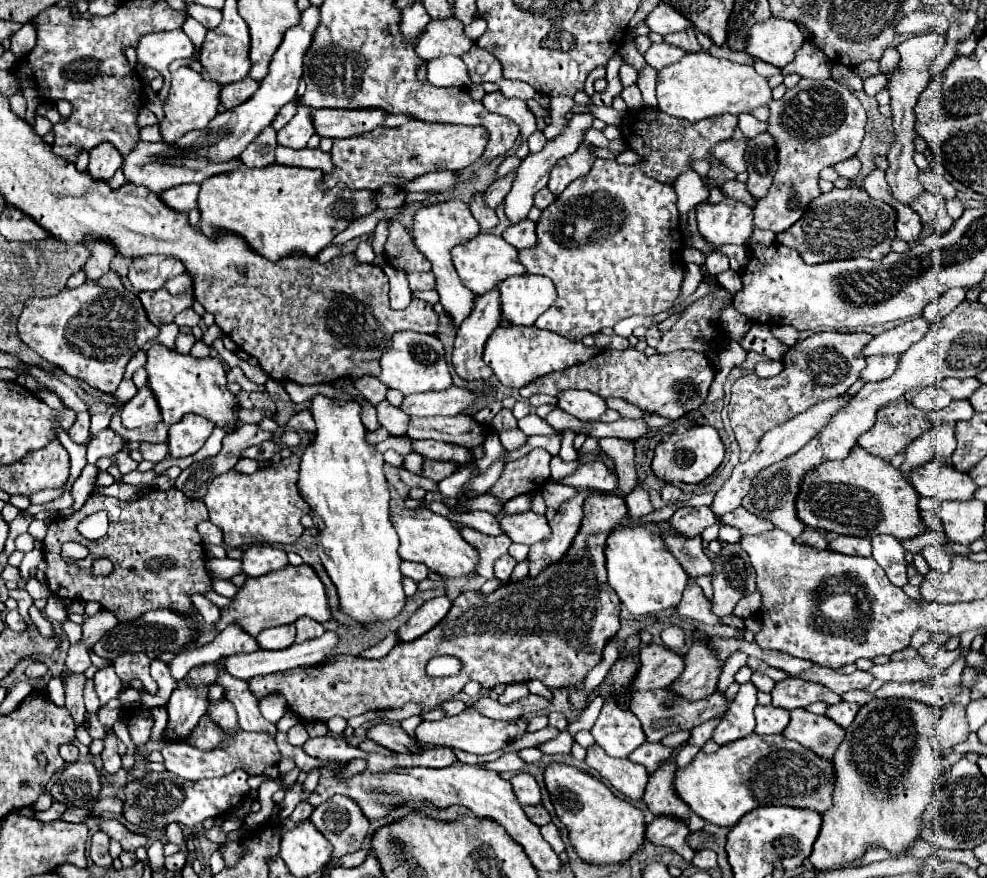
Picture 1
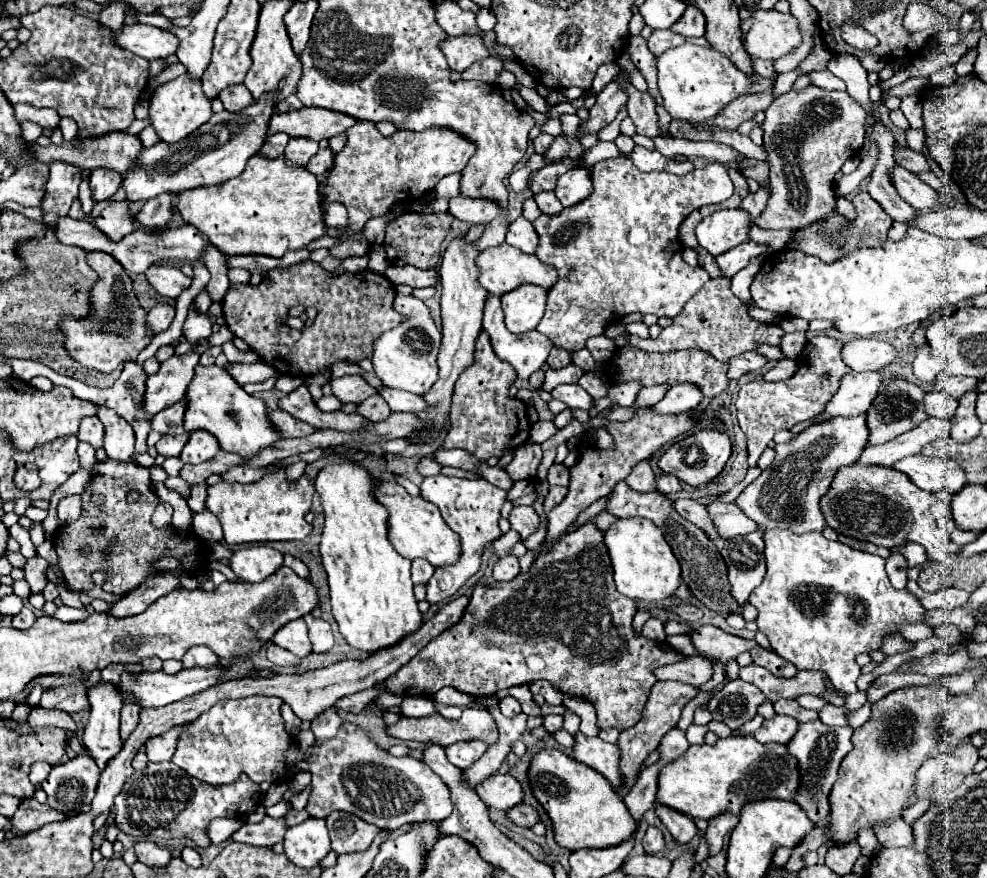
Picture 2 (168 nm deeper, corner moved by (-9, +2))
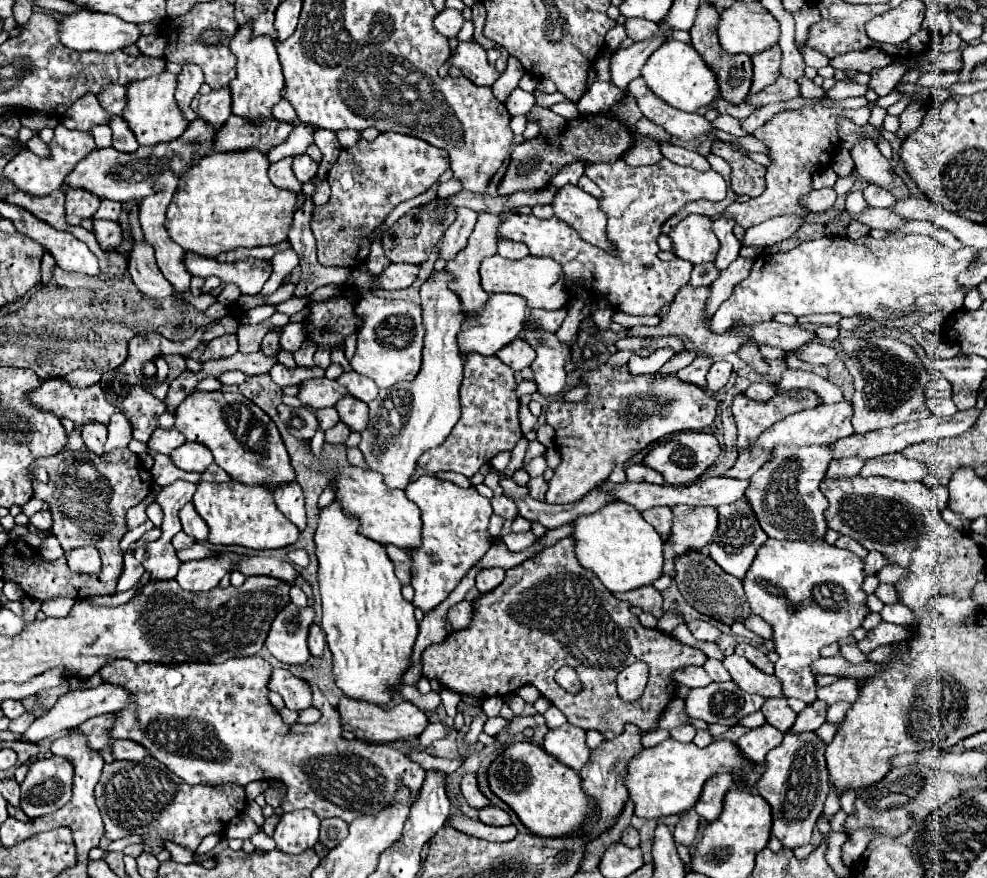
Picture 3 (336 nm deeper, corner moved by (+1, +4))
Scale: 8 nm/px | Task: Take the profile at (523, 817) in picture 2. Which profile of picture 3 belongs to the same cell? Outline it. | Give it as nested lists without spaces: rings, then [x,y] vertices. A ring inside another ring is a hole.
[[[486,806],[480,810],[480,820],[484,824],[490,824],[490,826],[508,826],[512,824],[510,820],[510,814],[502,808],[496,808],[496,806]]]

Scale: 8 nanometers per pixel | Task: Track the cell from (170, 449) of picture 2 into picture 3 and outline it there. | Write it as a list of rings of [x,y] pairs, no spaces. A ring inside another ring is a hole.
[[[156,428],[152,432],[152,438],[148,440],[148,448],[154,452],[160,452],[160,454],[170,454],[174,448],[182,446],[184,442],[186,442],[186,438],[176,428],[170,428],[170,430]]]

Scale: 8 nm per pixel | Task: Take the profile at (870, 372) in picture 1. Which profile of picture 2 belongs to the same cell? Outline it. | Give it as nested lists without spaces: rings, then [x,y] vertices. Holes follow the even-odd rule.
[[[850,372],[840,380],[838,392],[832,396],[828,406],[814,418],[816,424],[832,420],[836,416],[852,418],[864,414],[878,394],[882,376],[878,372]]]

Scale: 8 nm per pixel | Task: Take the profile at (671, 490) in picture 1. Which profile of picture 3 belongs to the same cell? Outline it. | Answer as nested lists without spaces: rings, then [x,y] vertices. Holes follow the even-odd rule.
[[[636,464],[626,468],[626,476],[630,482],[650,482],[650,484],[664,484],[664,478],[660,472],[648,468],[646,464]]]

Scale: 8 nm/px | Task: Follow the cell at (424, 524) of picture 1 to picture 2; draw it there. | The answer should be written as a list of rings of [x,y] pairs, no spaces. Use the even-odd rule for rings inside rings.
[[[374,480],[374,498],[388,510],[388,538],[398,554],[402,554],[408,560],[424,558],[432,566],[454,564],[458,560],[460,556],[458,534],[454,534],[446,526],[440,510],[432,506],[432,502],[420,496],[418,498],[410,496],[400,484],[392,480]]]

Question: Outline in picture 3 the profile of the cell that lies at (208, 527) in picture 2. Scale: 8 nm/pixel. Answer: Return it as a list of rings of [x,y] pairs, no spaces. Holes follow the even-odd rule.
[[[188,502],[180,508],[180,522],[182,522],[182,530],[188,536],[192,536],[198,542],[206,542],[206,536],[208,536],[206,522],[202,520],[202,516],[198,516],[198,512],[194,512],[192,502]]]

